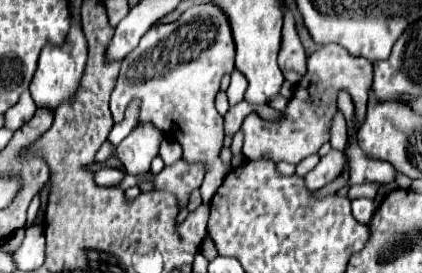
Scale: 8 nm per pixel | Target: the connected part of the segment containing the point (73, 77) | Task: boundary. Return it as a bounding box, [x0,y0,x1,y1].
[29,21,87,111]

